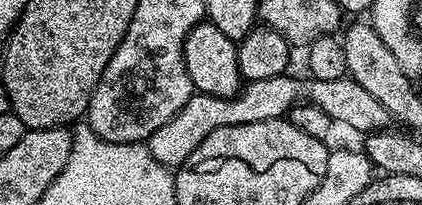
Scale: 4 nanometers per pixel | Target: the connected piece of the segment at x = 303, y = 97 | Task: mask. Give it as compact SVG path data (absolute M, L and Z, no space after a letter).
M286 73L272 79L256 79L243 84L233 97L217 97L207 93L195 92L194 96L184 103L184 107L171 121L164 123L148 138L148 148L152 159L166 169L177 170L220 127L232 127L244 123L264 123L285 118L296 104L315 105L330 116L331 122L347 125L359 135L376 133L391 124L392 116L384 104L366 91L360 83L349 75L340 79L316 79L311 76L290 77Z

